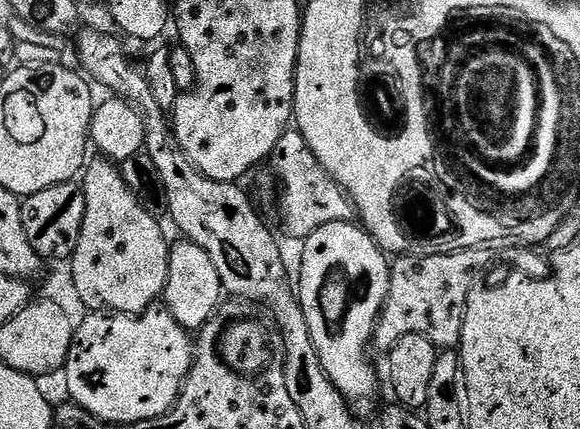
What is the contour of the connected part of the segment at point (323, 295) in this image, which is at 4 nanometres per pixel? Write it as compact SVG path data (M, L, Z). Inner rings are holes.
M341 221L340 223L328 223L324 227L320 227L316 231L312 231L310 237L305 238L301 242L302 245L302 262L298 265L298 283L296 279L296 296L299 305L307 319L307 327L310 328L311 343L315 345L316 355L319 357L323 370L326 372L328 380L334 384L350 403L355 401L366 401L378 389L378 377L374 374L374 369L370 366L370 357L366 354L366 348L371 348L374 340L374 328L378 326L378 316L382 313L382 305L386 301L388 295L388 287L390 286L390 266L387 254L384 252L374 238L362 228L361 224L354 221Z

